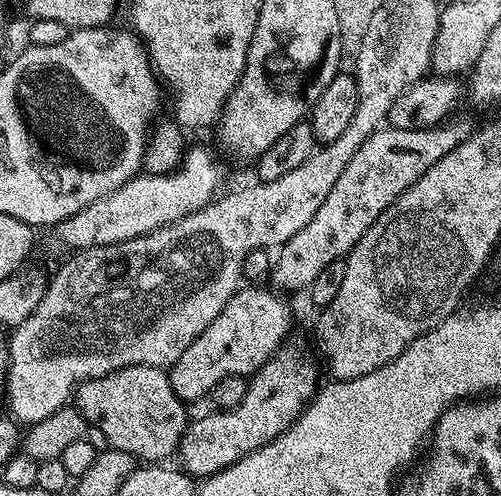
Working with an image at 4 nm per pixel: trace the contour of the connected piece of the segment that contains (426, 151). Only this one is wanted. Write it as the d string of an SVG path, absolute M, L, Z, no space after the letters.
M458 122L455 126L443 124L428 130L395 130L380 128L348 160L348 168L340 172L328 200L316 208L316 216L292 236L277 251L268 275L273 289L278 292L286 290L305 291L316 280L317 274L332 260L345 258L350 249L359 242L376 224L376 220L404 193L409 186L416 184L436 160L448 156L464 139L475 133L476 126L470 122Z

